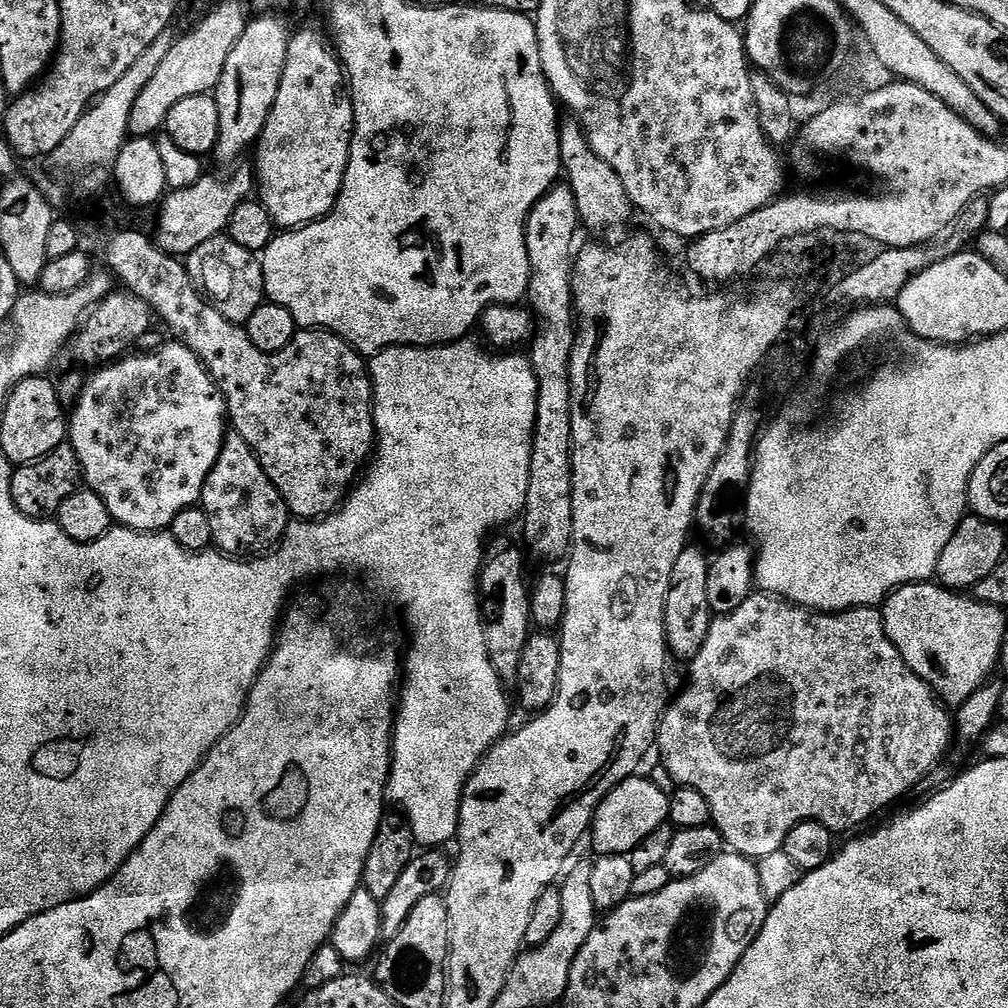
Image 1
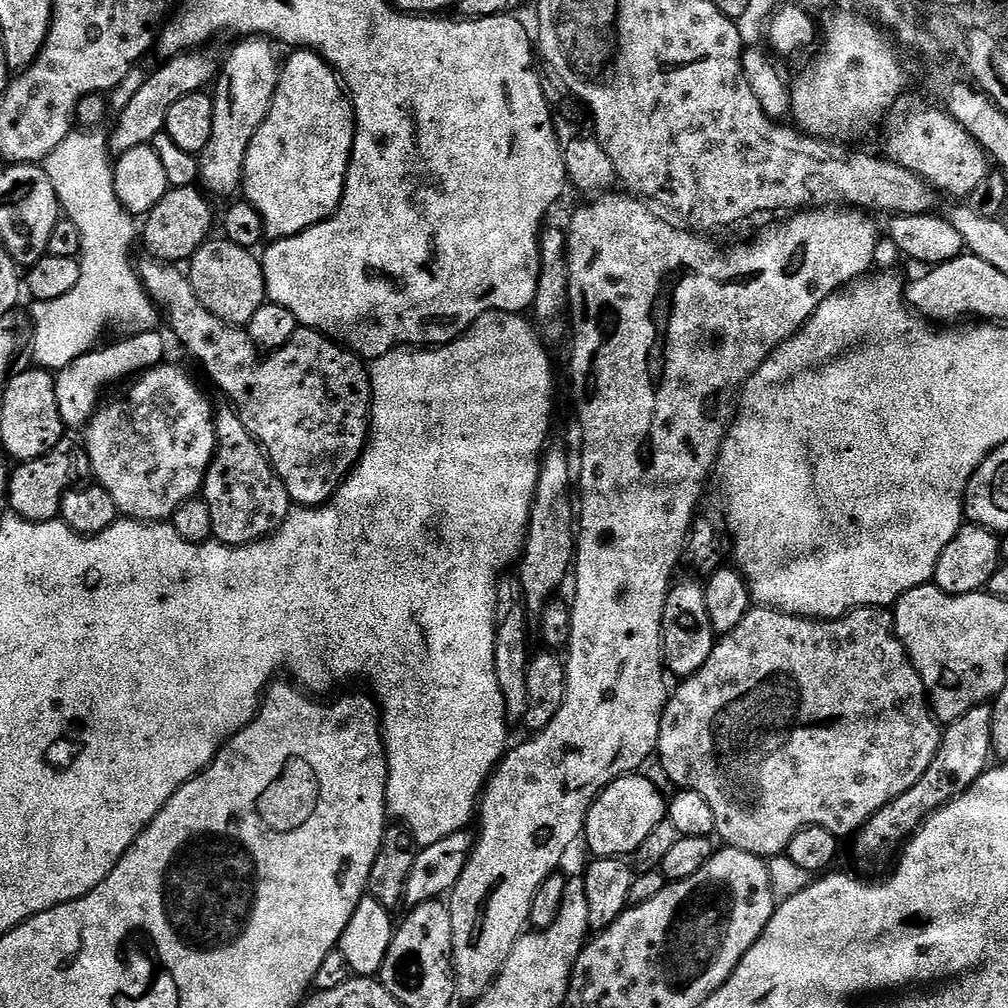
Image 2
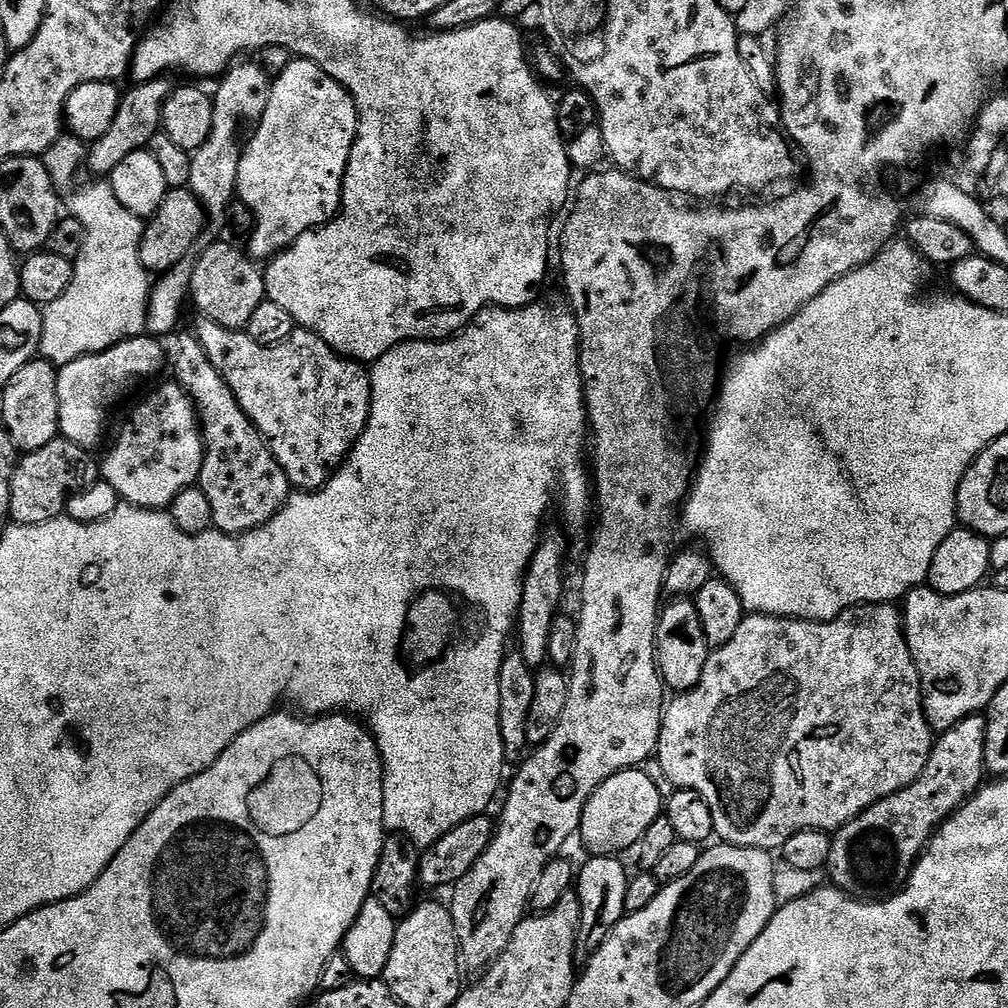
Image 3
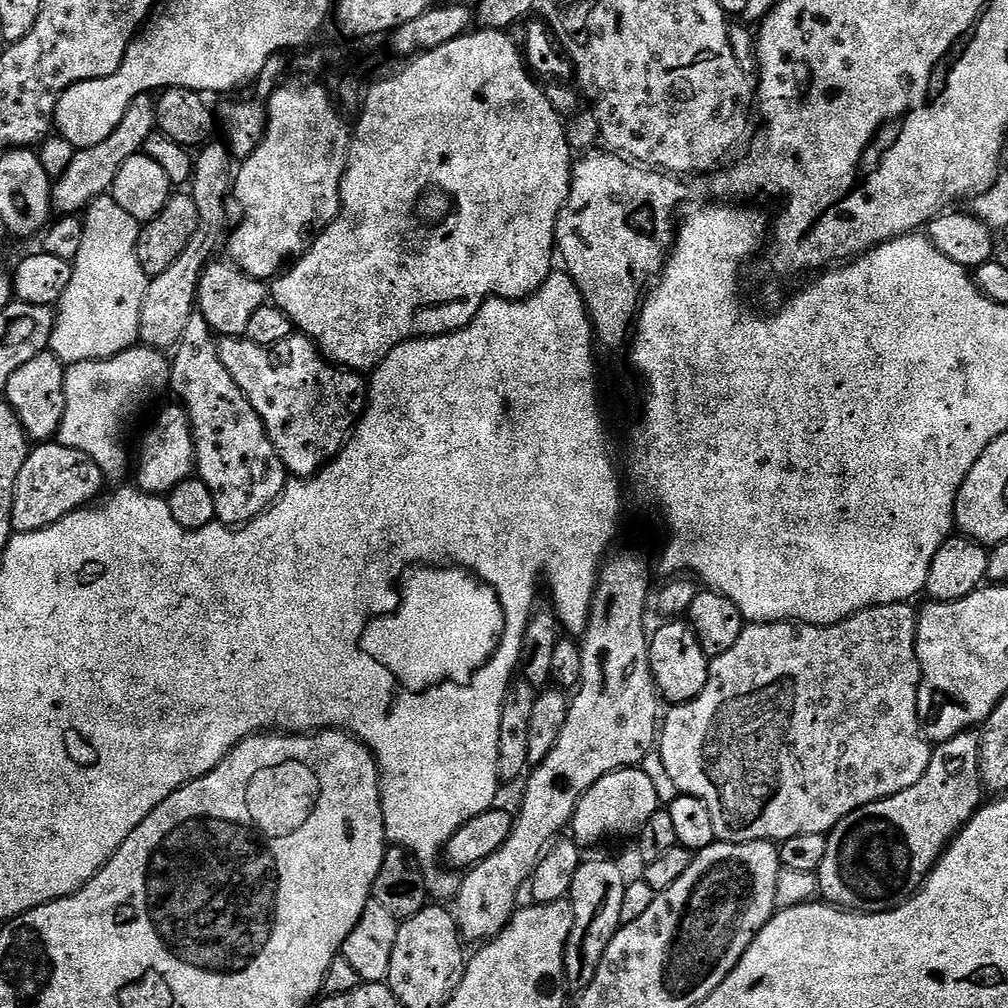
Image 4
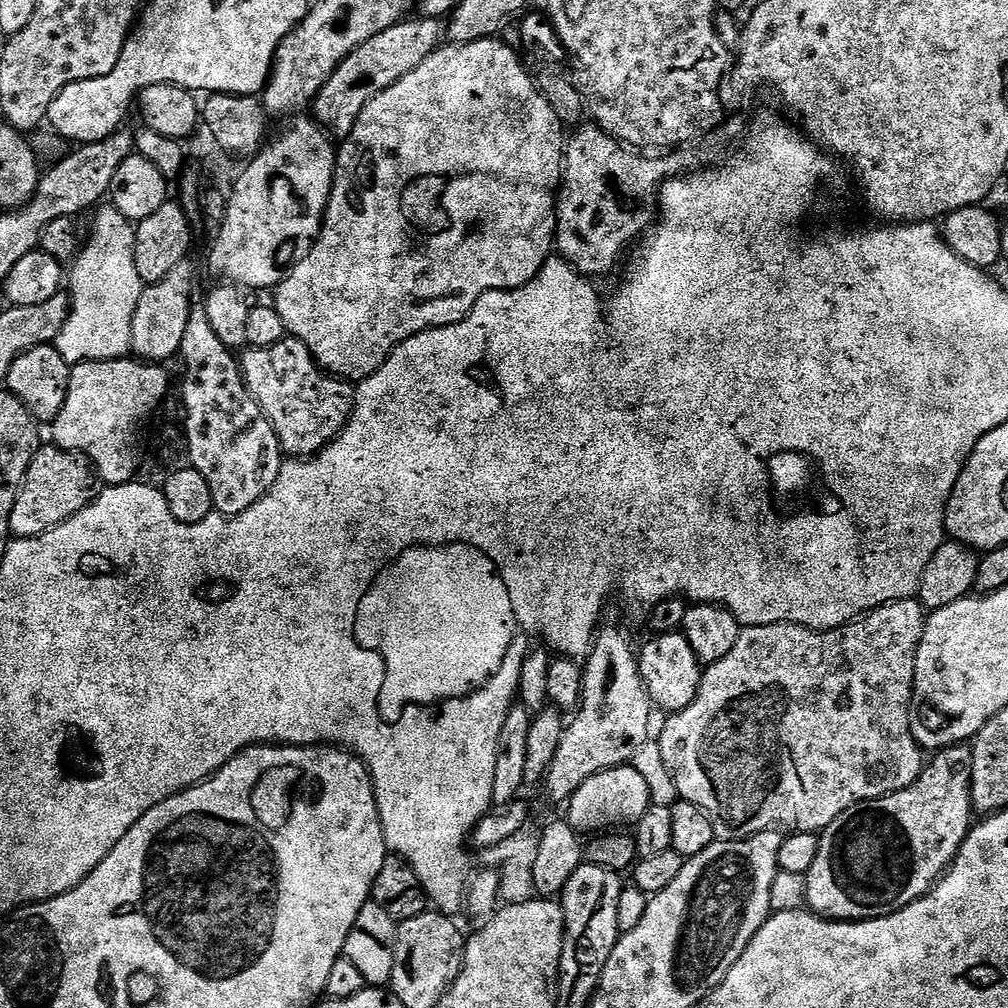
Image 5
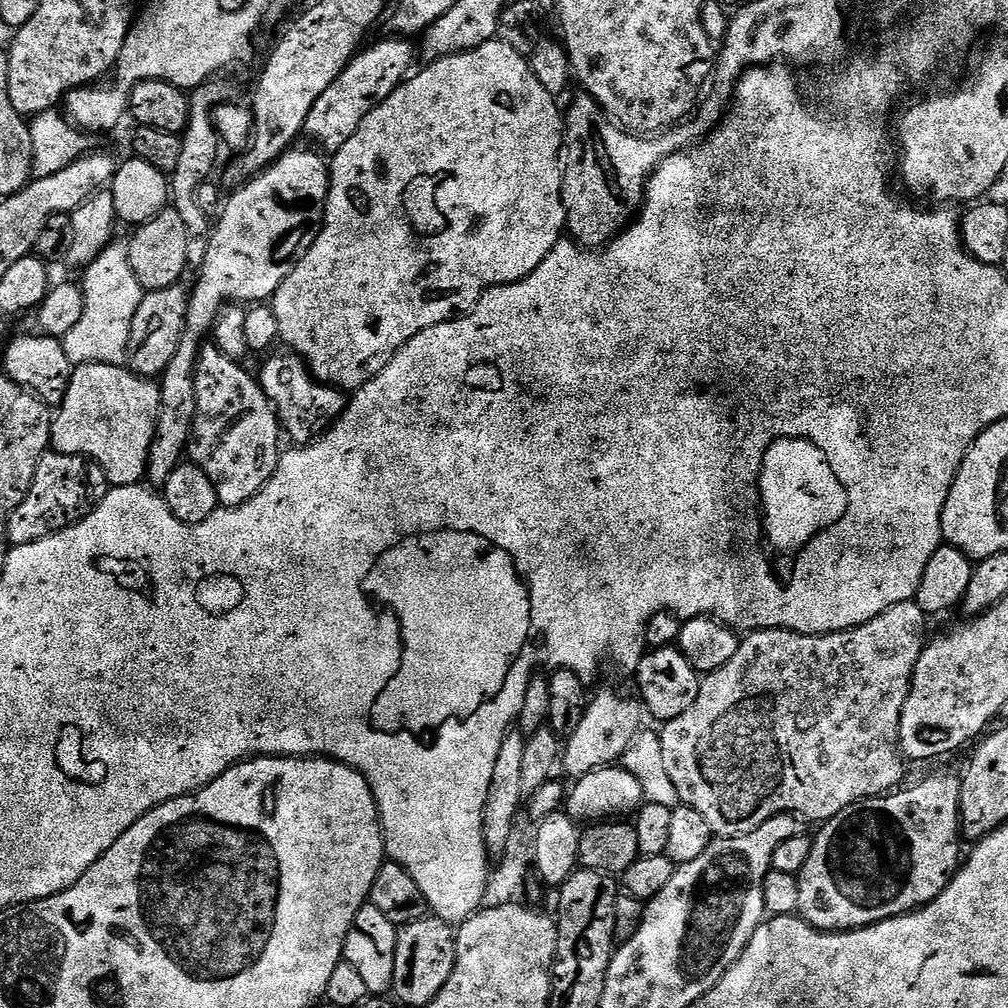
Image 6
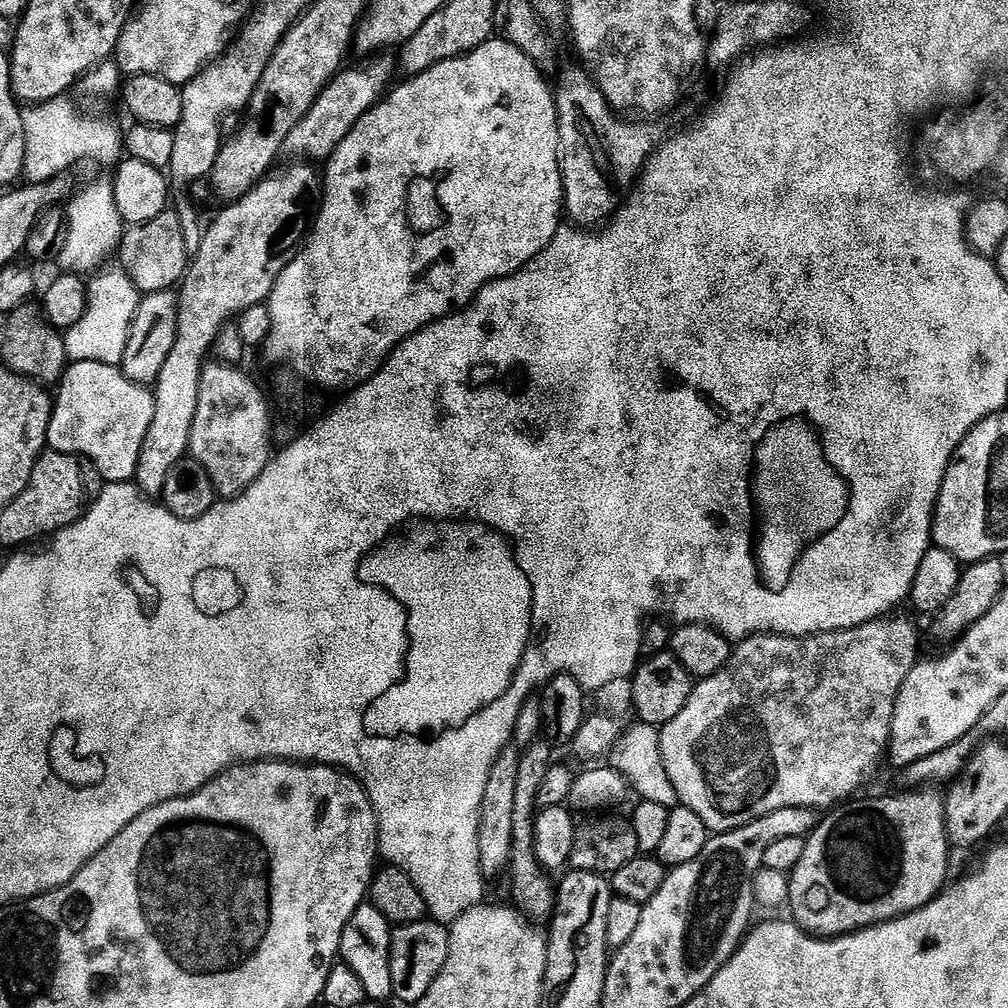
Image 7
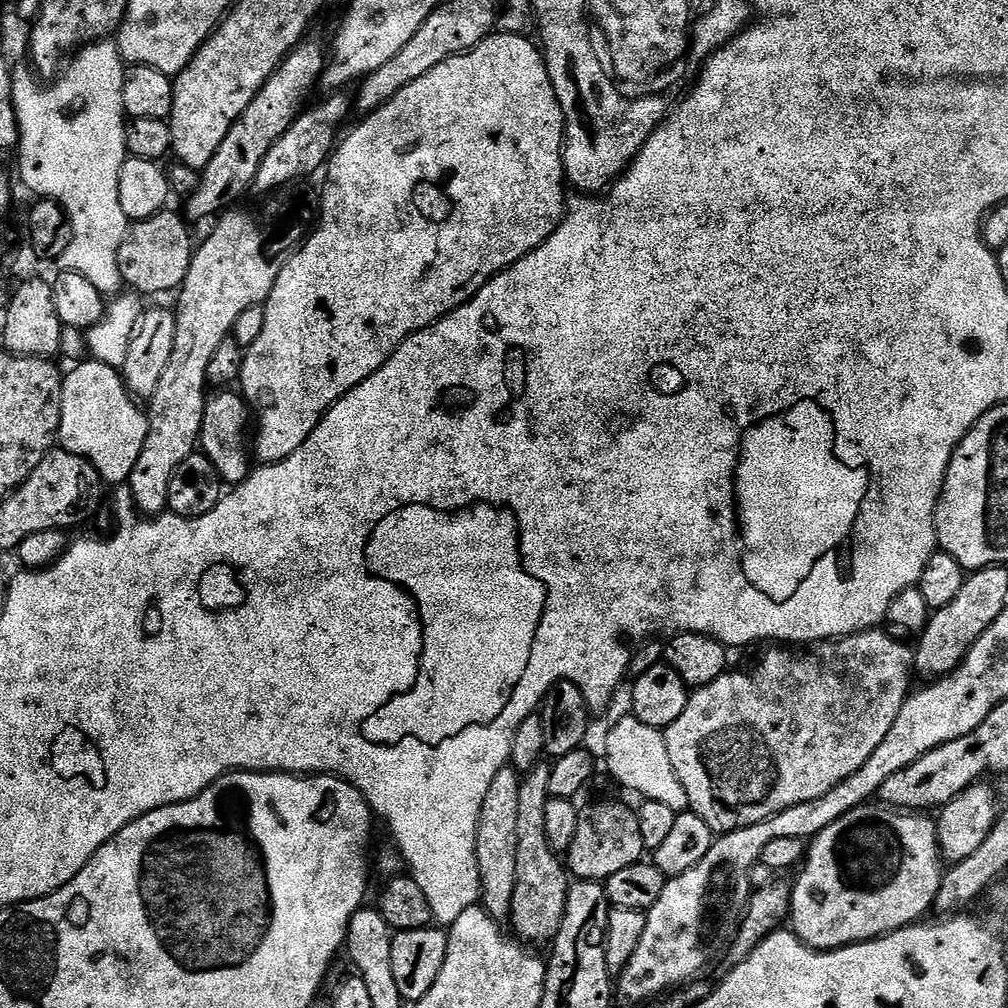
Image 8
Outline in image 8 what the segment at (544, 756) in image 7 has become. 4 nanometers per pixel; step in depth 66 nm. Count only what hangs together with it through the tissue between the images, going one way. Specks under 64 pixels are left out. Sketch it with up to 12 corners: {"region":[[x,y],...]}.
{"region":[[552,764],[523,773],[510,925],[551,945],[570,873],[546,838]]}

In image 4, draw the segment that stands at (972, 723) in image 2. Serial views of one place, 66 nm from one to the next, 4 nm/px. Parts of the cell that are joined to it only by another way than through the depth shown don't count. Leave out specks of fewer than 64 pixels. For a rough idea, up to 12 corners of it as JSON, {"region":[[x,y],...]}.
{"region":[[980,732],[827,833],[819,895],[889,912],[982,804]]}

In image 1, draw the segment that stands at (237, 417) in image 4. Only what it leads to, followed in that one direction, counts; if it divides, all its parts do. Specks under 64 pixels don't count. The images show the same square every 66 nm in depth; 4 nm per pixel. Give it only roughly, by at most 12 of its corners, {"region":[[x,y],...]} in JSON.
{"region":[[235,430],[200,504],[213,545],[275,549],[290,523],[278,486]]}

